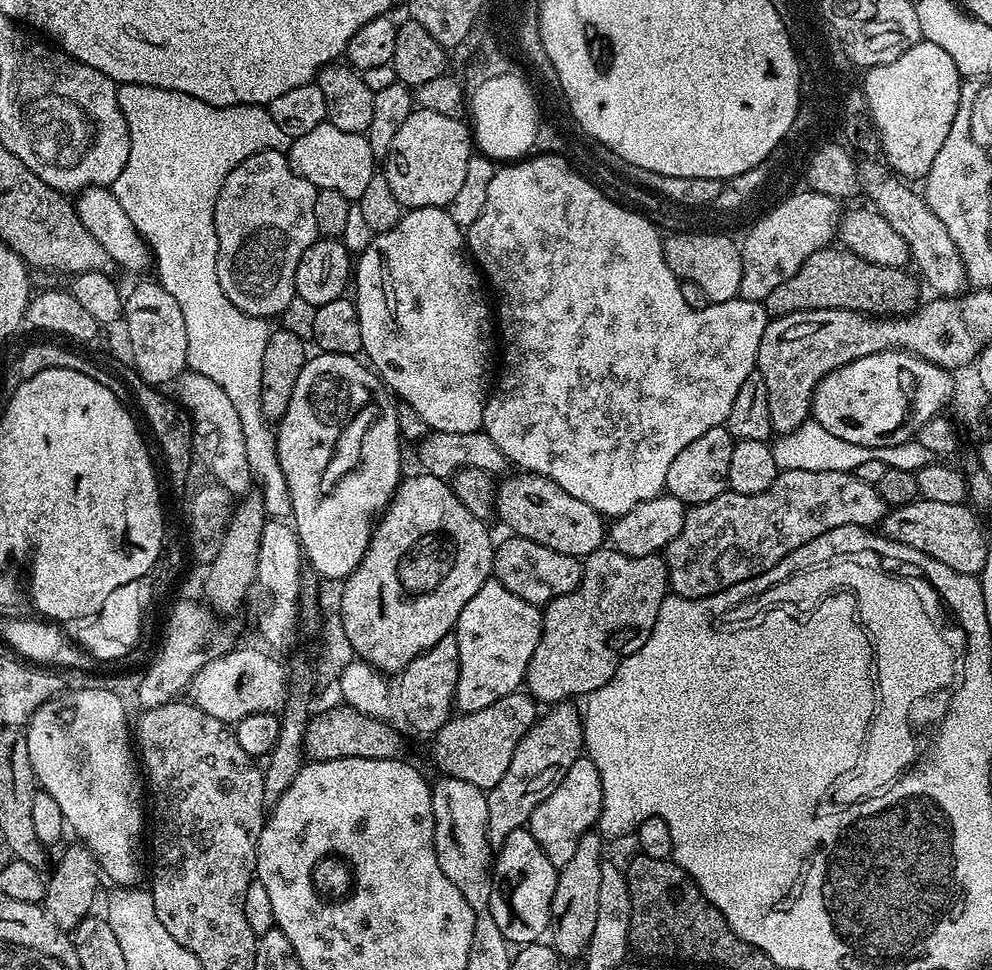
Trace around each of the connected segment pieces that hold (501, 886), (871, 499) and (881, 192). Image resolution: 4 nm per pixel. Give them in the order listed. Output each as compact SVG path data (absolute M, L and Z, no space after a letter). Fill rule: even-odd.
M527 827L514 830L514 834L498 846L497 852L491 865L492 889L488 911L494 916L498 930L502 930L509 945L535 944L543 937L540 936L543 932L545 935L549 931L552 923L558 869L550 858L546 858L546 854L542 854L542 846L534 842L534 834L530 834Z
M788 466L777 471L774 482L762 494L738 494L731 490L718 494L710 502L693 504L687 509L682 532L662 555L668 564L668 586L675 595L691 600L705 600L738 582L746 582L786 558L794 550L806 548L812 540L827 537L827 532L854 528L863 530L879 525L889 505L871 484L862 482L851 471L815 466Z
M872 158L865 159L863 163L859 165L863 195L868 195L872 199L871 207L879 212L882 218L886 218L886 222L890 222L890 226L894 226L894 230L898 230L902 238L906 238L911 263L914 268L916 264L915 271L922 277L923 283L927 287L929 284L936 291L933 293L940 298L964 295L970 288L966 266L962 262L962 254L958 254L958 246L954 246L954 238L950 238L950 230L942 226L938 214L930 210L930 206L917 189L915 192L914 189L907 188L904 185L907 183L897 176L887 163L877 162Z

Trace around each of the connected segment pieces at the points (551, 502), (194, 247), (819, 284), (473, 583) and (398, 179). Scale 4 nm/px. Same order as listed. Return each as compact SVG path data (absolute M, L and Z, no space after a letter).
M525 472L516 475L518 476L505 475L505 480L495 485L494 512L498 520L500 516L501 522L509 528L509 533L529 538L539 545L549 546L579 560L603 547L606 540L606 522L592 506L571 497L548 476Z
M122 84L116 89L118 94L118 106L122 110L122 118L126 118L128 123L128 133L130 134L130 154L126 158L126 166L122 166L122 174L118 174L118 178L110 186L114 198L118 198L118 206L122 206L122 210L126 210L130 222L134 226L134 230L138 230L141 238L148 243L151 263L156 268L155 279L164 287L166 294L174 297L174 302L178 302L179 308L182 310L182 318L186 318L186 350L188 368L196 373L206 376L213 380L225 391L229 397L233 407L235 407L240 424L242 425L243 440L246 444L246 458L248 458L248 466L252 472L253 479L257 480L258 488L263 498L265 513L272 518L286 518L291 515L292 503L290 502L289 487L286 485L286 478L282 472L282 468L278 465L276 433L269 426L268 421L262 414L261 404L261 380L262 380L262 359L263 351L266 350L266 342L268 341L268 333L270 331L269 321L263 316L251 316L242 310L238 310L238 306L234 306L234 302L230 302L230 298L226 298L226 294L222 294L222 286L218 282L218 234L214 230L214 210L218 202L218 194L222 190L222 186L226 182L226 178L239 166L242 162L246 162L246 158L250 158L254 154L258 154L262 150L278 150L287 153L287 150L294 137L286 134L286 130L281 130L278 122L274 122L274 118L270 118L267 107L258 104L239 104L238 106L210 106L206 102L202 102L198 98L194 98L190 94L182 94L173 88L159 88L158 86L146 86L145 84Z
M829 246L810 254L798 274L786 278L779 293L767 296L762 303L772 318L806 310L854 310L866 316L906 316L921 303L920 288L921 281L911 271L878 266L866 262L866 258L858 258L858 254L843 246Z
M405 475L401 479L391 502L373 527L362 562L343 581L341 616L350 646L365 665L383 674L399 674L418 654L430 650L438 638L453 635L462 606L492 576L494 539L488 533L489 525L474 518L458 502L458 494L454 494L448 480L419 475Z
M416 108L402 122L394 142L382 164L382 174L394 190L401 209L442 208L458 194L466 175L466 162L474 155L473 134L463 119L446 118L446 114L434 114L434 110Z

